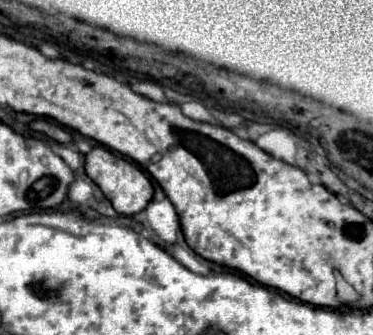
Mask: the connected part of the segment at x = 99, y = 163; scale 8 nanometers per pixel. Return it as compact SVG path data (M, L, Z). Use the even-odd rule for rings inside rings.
M93 147L91 153L85 155L85 171L99 185L103 195L111 201L113 209L121 215L135 215L143 211L153 199L153 185L149 177L133 161L127 161L125 157L109 151L107 147Z

